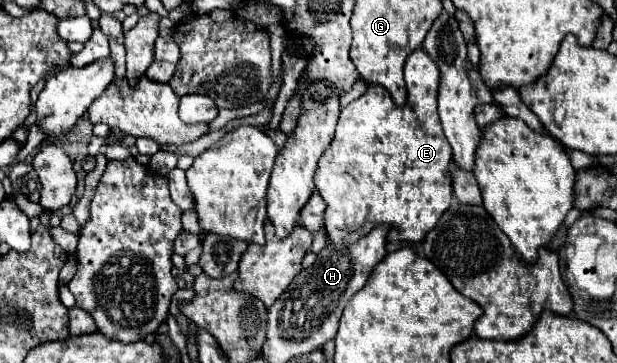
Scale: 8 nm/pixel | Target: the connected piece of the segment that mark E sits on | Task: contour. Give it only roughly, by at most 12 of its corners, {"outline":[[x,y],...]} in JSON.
{"outline":[[438,65],[370,85],[318,161],[330,245],[420,243],[450,207]]}

